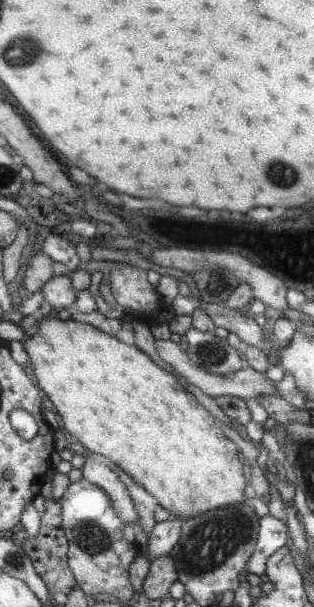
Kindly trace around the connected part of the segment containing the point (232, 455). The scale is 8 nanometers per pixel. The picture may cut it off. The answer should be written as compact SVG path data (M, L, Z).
M45 317L37 324L37 331L23 340L23 348L28 354L28 359L33 368L36 382L39 383L39 388L51 400L51 403L57 409L57 414L54 419L61 421L61 428L64 429L69 439L81 443L86 448L87 454L101 454L111 460L111 464L117 465L122 471L130 475L132 479L137 482L145 491L148 491L158 501L158 505L166 511L172 512L181 520L189 520L199 515L204 515L209 511L226 507L231 503L243 504L245 503L243 495L245 495L245 487L249 481L245 481L243 477L243 465L239 459L240 449L233 441L229 441L223 431L219 429L220 423L217 419L207 413L197 399L193 397L189 391L185 391L185 387L177 381L176 377L169 375L167 371L163 371L161 367L157 367L155 362L149 356L135 345L125 345L119 339L111 337L111 332L101 333L101 329L97 331L94 326L87 323L82 323L76 320L61 320L57 317Z

